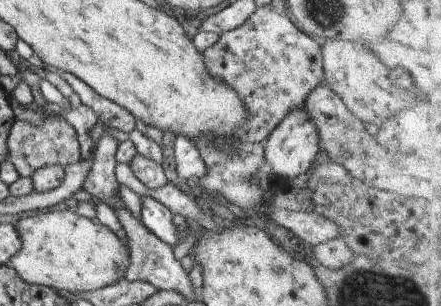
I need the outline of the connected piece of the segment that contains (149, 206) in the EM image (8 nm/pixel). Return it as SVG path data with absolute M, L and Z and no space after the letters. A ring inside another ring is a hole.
M140 197L138 219L155 237L173 248L179 243L181 236L178 235L171 216L170 211L154 197Z

